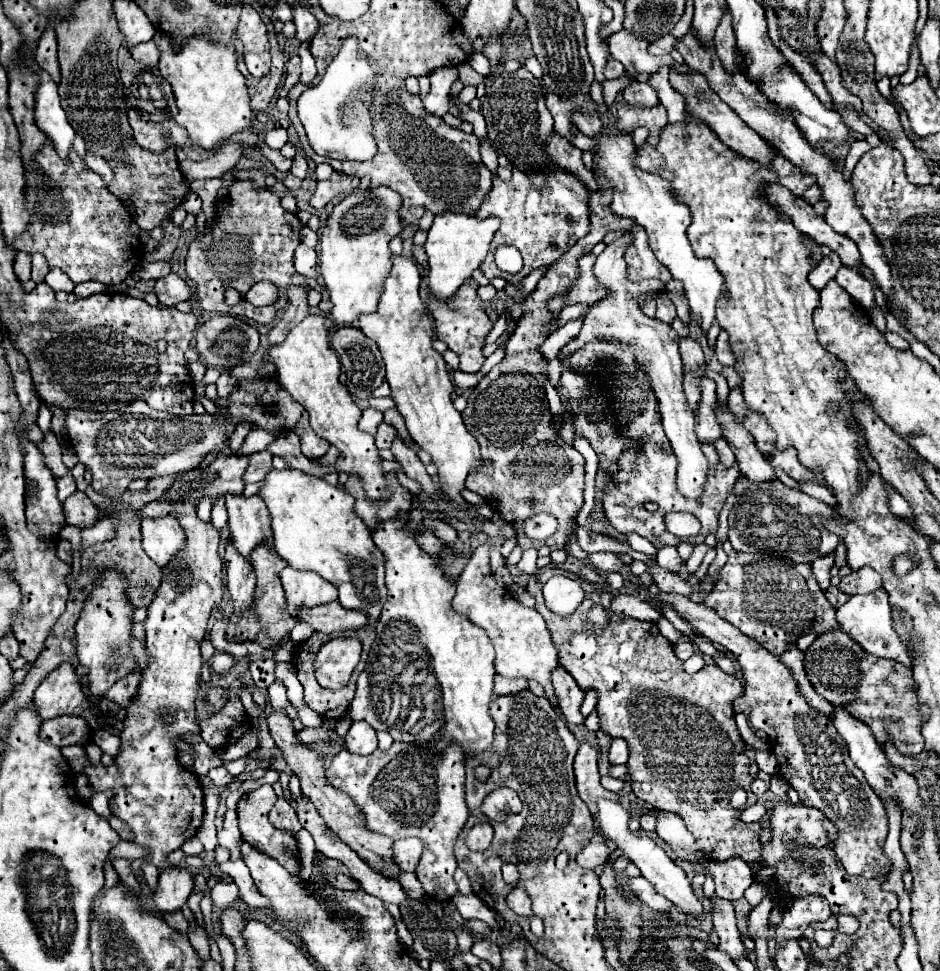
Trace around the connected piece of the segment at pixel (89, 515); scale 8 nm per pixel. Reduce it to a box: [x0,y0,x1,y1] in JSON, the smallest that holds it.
[64,492,98,528]

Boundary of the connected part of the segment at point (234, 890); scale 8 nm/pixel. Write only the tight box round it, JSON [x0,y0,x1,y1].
[210,882,238,910]

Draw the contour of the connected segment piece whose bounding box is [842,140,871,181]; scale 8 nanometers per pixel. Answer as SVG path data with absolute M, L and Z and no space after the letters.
M866 140L856 141L851 144L850 150L845 158L842 173L846 181L851 179L852 172L860 158L871 149Z

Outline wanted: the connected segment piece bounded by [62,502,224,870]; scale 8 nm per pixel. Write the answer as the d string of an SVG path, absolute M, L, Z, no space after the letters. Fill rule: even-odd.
M176 502L172 506L184 530L186 548L162 568L162 582L148 606L146 650L150 664L142 674L134 704L128 706L128 718L124 720L126 728L120 736L120 752L112 766L92 766L84 748L62 748L64 758L76 772L78 766L82 766L82 772L88 774L90 786L96 792L114 792L110 798L112 814L132 828L136 844L150 848L144 862L152 862L160 870L170 866L166 856L198 832L204 816L200 778L178 762L178 750L172 740L180 738L180 734L196 734L194 700L200 688L200 642L206 636L206 624L212 608L218 606L224 596L224 572L218 556L220 532L212 526L212 522L202 522L196 516L194 502ZM162 708L178 708L178 712L174 712L176 722L172 726L160 724L160 718L164 716Z

